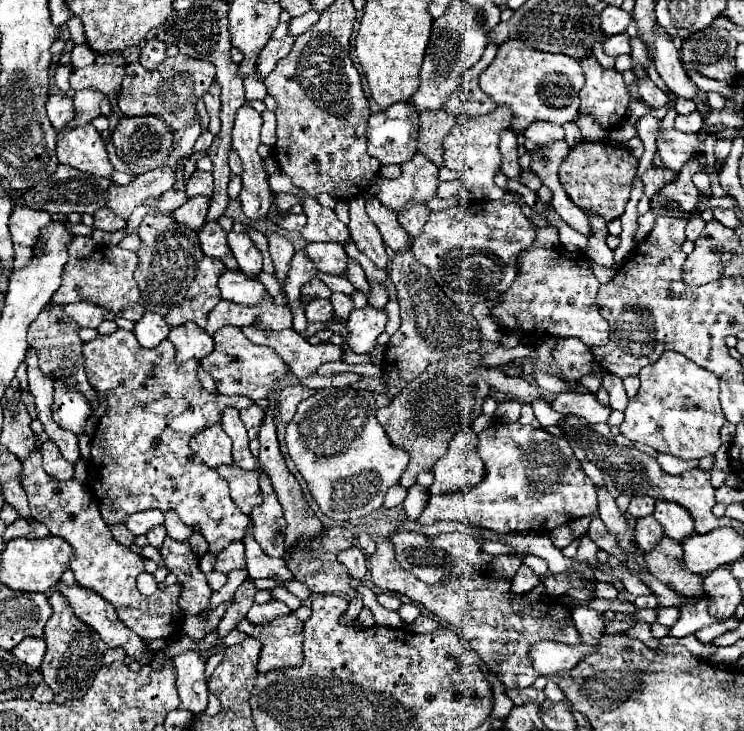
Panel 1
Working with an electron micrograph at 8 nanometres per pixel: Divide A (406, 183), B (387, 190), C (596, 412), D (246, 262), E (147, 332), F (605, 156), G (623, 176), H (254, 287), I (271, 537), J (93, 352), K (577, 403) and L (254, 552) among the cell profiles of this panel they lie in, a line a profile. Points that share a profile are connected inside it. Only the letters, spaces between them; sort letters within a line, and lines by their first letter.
A B
C K
D
E
F G
H
I
J
L

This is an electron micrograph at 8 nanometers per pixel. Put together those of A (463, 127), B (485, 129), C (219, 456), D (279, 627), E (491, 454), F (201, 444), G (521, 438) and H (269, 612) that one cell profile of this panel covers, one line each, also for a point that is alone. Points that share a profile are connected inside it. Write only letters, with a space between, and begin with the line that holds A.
A B
C F
D
E G
H

